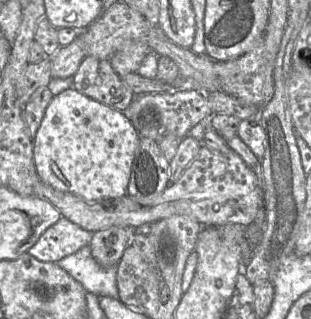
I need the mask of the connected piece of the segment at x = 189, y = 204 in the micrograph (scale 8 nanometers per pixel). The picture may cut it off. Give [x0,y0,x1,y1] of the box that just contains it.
[34,146,263,233]

